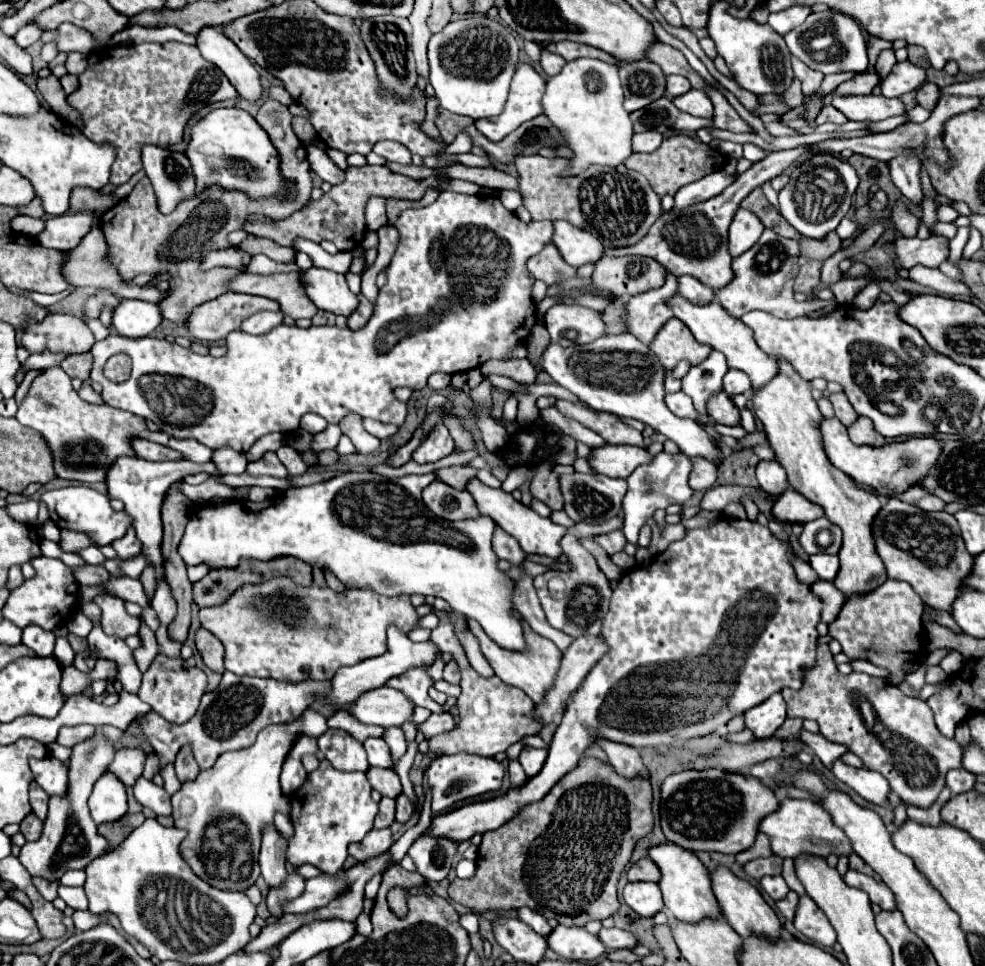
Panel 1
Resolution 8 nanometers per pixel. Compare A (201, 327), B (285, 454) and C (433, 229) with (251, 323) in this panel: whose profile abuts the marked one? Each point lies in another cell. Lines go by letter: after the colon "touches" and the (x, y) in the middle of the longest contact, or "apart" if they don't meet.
A: touches (256, 313)
B: apart
C: touches (261, 333)

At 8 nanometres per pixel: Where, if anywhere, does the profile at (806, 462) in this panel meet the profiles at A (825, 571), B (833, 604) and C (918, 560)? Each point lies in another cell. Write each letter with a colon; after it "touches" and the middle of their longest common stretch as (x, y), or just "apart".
A: touches (838, 568)
B: touches (839, 589)
C: touches (875, 543)

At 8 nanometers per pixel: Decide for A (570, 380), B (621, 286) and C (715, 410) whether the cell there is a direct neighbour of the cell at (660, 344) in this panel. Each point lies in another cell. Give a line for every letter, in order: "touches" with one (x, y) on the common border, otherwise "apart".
A: touches (656, 356)
B: apart
C: apart

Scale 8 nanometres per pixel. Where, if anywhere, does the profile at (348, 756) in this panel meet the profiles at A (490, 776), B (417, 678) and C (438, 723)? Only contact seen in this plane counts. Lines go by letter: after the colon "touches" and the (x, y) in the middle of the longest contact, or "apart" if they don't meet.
A: apart
B: apart
C: apart

